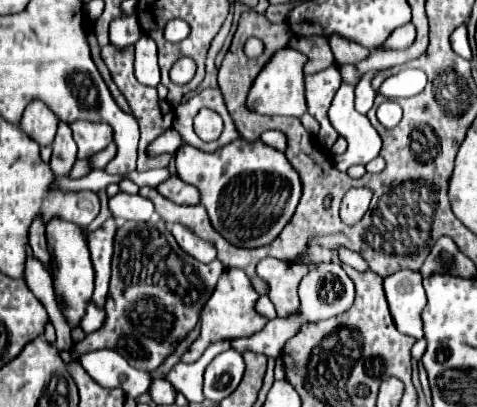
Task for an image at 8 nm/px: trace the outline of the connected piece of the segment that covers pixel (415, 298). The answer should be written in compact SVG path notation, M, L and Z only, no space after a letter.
M403 269L385 277L383 285L397 329L405 335L421 339L425 335L421 311L427 303L425 289L421 285L421 273Z

